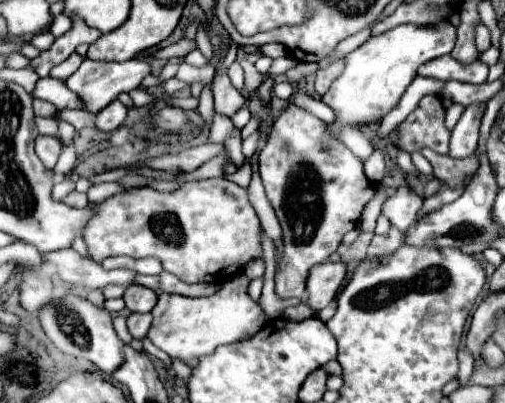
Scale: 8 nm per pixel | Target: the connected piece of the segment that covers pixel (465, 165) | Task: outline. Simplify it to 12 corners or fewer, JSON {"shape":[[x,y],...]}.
{"shape":[[430,148],[422,156],[432,164],[436,178],[448,182],[474,172],[478,158],[440,156]]}

